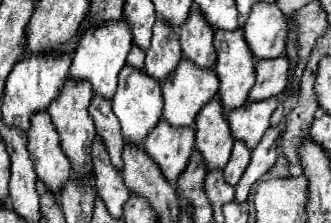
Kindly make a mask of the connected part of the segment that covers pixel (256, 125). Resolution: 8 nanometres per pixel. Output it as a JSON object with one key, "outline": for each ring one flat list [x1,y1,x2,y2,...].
{"outline":[[264,99,264,101,246,101,244,107,238,107,228,115,228,123,232,129,234,139,244,141,250,149,254,149,264,131,270,127,270,115,278,107,278,99]]}

